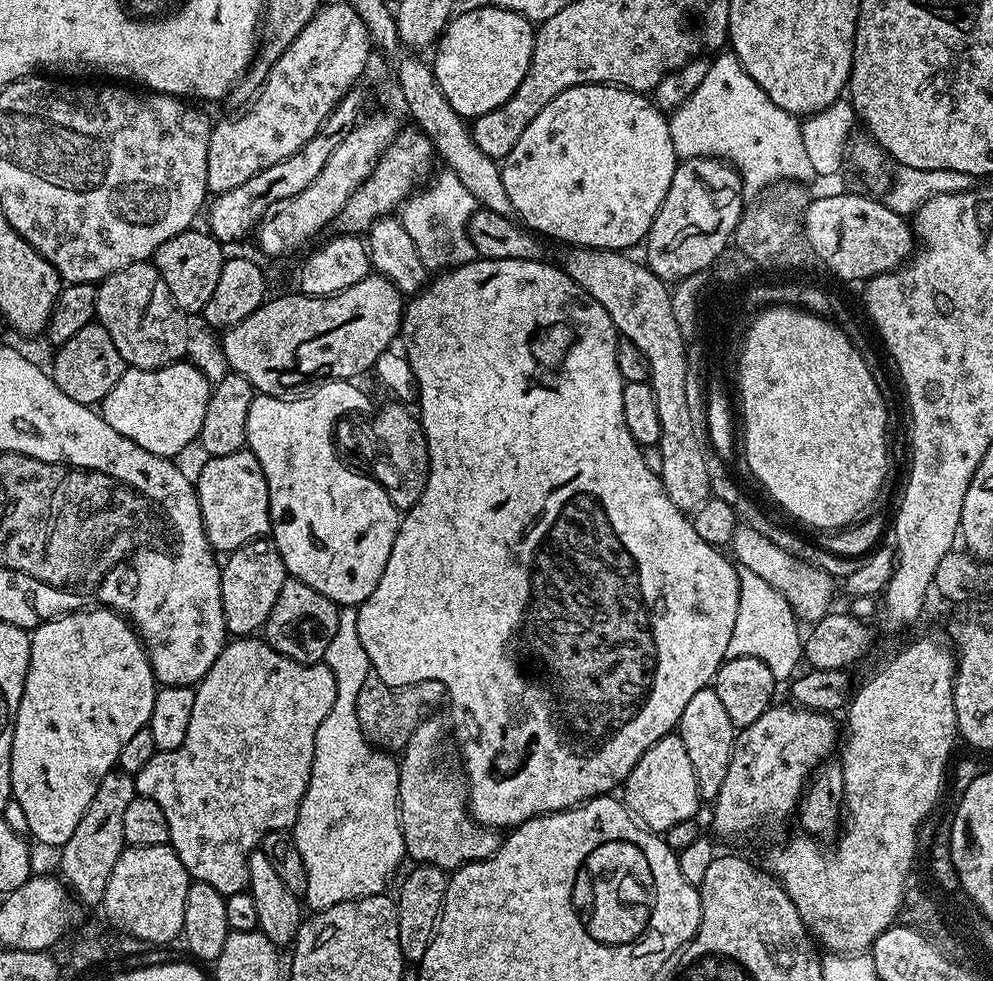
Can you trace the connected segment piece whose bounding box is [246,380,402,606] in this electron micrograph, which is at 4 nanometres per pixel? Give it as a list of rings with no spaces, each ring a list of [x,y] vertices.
[[[325,380],[317,383],[311,389],[313,392],[309,396],[297,395],[295,398],[281,398],[256,394],[252,397],[250,414],[248,415],[246,444],[250,451],[256,455],[256,461],[260,464],[261,470],[264,471],[264,477],[268,483],[268,509],[272,519],[270,540],[280,551],[284,571],[289,577],[301,580],[306,586],[318,590],[318,594],[330,598],[337,606],[345,606],[344,604],[359,606],[370,598],[370,594],[374,594],[374,590],[382,578],[382,570],[386,570],[386,562],[390,562],[390,550],[394,550],[394,542],[400,533],[402,519],[402,512],[391,501],[391,496],[384,496],[384,492],[380,492],[380,488],[376,488],[376,484],[368,484],[368,480],[359,480],[356,476],[348,476],[348,472],[344,472],[344,468],[340,468],[340,464],[336,464],[336,460],[332,460],[332,448],[328,448],[328,424],[332,424],[332,416],[336,416],[336,412],[344,412],[344,408],[348,408],[352,404],[364,404],[365,398],[369,395],[365,389],[355,388],[354,385],[352,380]]]

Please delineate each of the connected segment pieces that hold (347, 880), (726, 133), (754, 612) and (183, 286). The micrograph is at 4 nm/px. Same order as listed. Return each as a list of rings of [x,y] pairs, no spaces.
[[[341,619],[338,630],[334,630],[334,638],[330,638],[323,663],[336,679],[336,697],[334,706],[330,706],[330,714],[326,714],[326,718],[322,718],[322,726],[318,726],[318,734],[314,738],[312,777],[290,832],[306,866],[306,890],[302,896],[306,904],[308,899],[309,906],[315,910],[333,908],[347,900],[361,900],[363,896],[381,895],[392,871],[406,856],[400,825],[400,765],[387,751],[373,746],[366,739],[356,713],[358,690],[362,690],[362,682],[366,682],[373,671],[374,660],[366,654],[362,638],[358,638],[355,619]]]
[[[735,54],[728,56],[717,55],[709,63],[706,78],[694,90],[689,100],[684,101],[679,108],[671,113],[670,119],[675,122],[676,128],[668,128],[670,132],[676,132],[672,141],[680,144],[676,152],[679,159],[719,159],[733,164],[733,167],[740,173],[741,181],[745,189],[757,191],[764,187],[779,182],[779,180],[790,180],[797,183],[808,184],[817,175],[814,166],[811,165],[810,157],[807,156],[806,146],[802,146],[801,121],[782,110],[750,78],[747,70],[740,65],[740,59]]]
[[[741,567],[739,574],[739,608],[738,614],[733,620],[734,630],[732,631],[730,643],[726,646],[725,659],[733,660],[738,657],[754,657],[765,662],[770,667],[771,673],[778,682],[784,682],[795,670],[798,662],[801,663],[803,657],[803,637],[798,627],[800,627],[797,616],[793,612],[789,602],[782,593],[773,588],[768,582],[756,576],[754,572]]]
[[[189,230],[178,233],[174,238],[162,242],[158,246],[154,263],[158,274],[166,282],[177,308],[185,313],[203,313],[206,302],[210,302],[210,294],[214,294],[214,286],[218,286],[218,274],[222,274],[222,266],[226,259],[221,241],[207,231]]]

